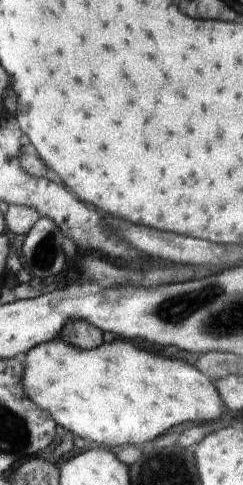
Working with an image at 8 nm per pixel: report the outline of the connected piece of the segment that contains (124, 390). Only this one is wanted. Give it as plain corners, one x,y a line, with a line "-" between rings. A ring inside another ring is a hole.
57,337
51,342
32,348
23,358
25,370
23,375
24,389
22,391
24,395
30,397
39,408
45,409
53,417
53,420
66,431
73,433
75,437
89,438
96,444
106,444
106,446
134,444
134,446
138,446
138,444
144,444
148,440
154,440
156,436
164,434
166,430
170,430
178,424
196,422
198,425
204,425
204,423
212,422
212,420
217,421
226,412
224,402
219,396
218,390
213,386
214,382
210,381
202,372
198,372
196,368
184,364
180,360
170,360
170,358
162,358
162,356
156,356
156,354
150,354
150,352
144,352
144,350
136,350
132,344
122,342
119,338
112,340
112,342
104,342
102,346
99,345
94,350
86,351
69,346

